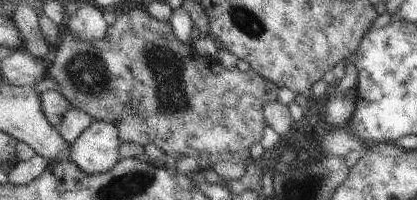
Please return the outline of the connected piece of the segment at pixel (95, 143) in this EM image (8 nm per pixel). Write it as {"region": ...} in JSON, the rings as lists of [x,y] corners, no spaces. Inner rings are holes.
{"region":[[[95,122],[70,144],[69,161],[86,174],[109,171],[119,160],[120,140],[112,123]]]}

